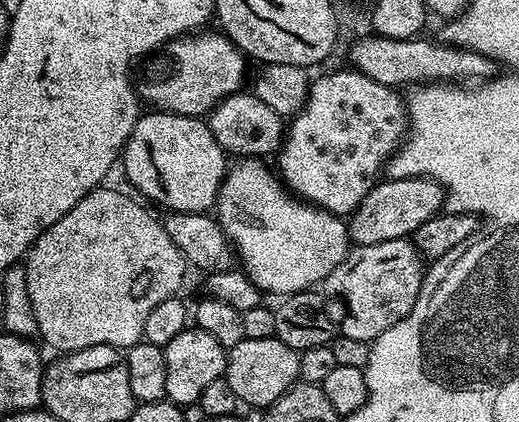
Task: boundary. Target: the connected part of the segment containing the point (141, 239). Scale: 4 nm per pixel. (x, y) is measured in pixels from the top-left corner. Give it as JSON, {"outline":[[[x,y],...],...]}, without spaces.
{"outline":[[[108,187],[88,192],[78,206],[41,232],[22,264],[30,306],[34,306],[34,318],[38,322],[39,339],[57,348],[60,354],[103,344],[119,350],[134,347],[144,340],[150,310],[154,310],[158,302],[166,302],[166,298],[177,295],[184,284],[184,255],[170,242],[170,234],[166,234],[163,223],[155,220],[139,199],[131,200],[126,193]]]}

